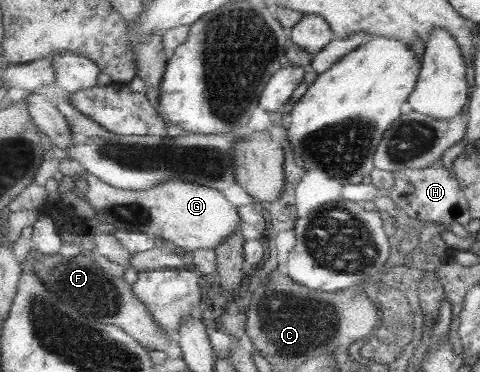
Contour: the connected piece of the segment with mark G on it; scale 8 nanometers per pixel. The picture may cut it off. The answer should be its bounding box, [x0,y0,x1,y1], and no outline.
[80,173,242,253]

